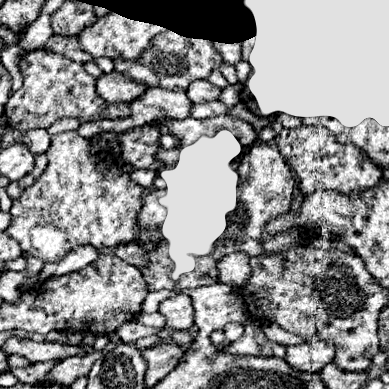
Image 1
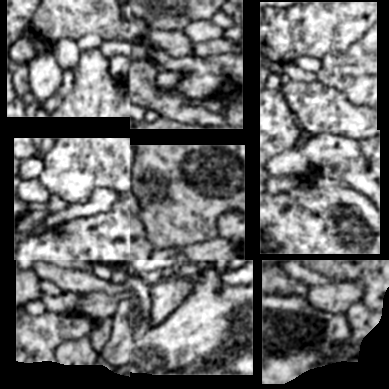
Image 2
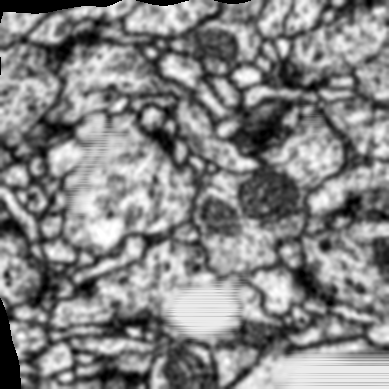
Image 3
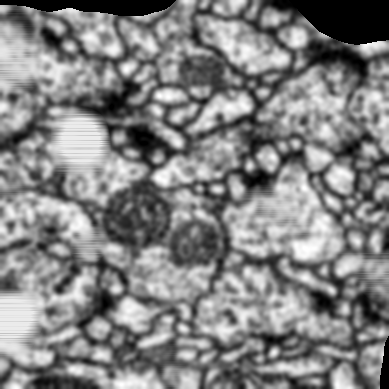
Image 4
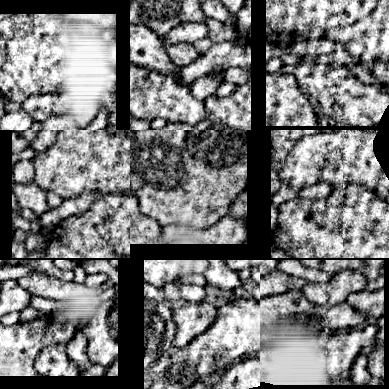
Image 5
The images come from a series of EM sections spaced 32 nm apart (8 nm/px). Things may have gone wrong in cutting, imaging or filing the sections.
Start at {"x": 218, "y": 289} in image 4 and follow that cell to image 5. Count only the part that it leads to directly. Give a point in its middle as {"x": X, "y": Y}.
{"x": 117, "y": 232}

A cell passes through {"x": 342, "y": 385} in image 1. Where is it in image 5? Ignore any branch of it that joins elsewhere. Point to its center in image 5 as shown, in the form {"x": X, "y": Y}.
{"x": 374, "y": 306}

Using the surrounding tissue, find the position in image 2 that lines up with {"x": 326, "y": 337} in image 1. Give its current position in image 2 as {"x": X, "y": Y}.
{"x": 352, "y": 276}

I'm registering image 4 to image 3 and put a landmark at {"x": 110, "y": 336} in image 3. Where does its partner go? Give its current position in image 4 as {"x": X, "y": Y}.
{"x": 297, "y": 358}

